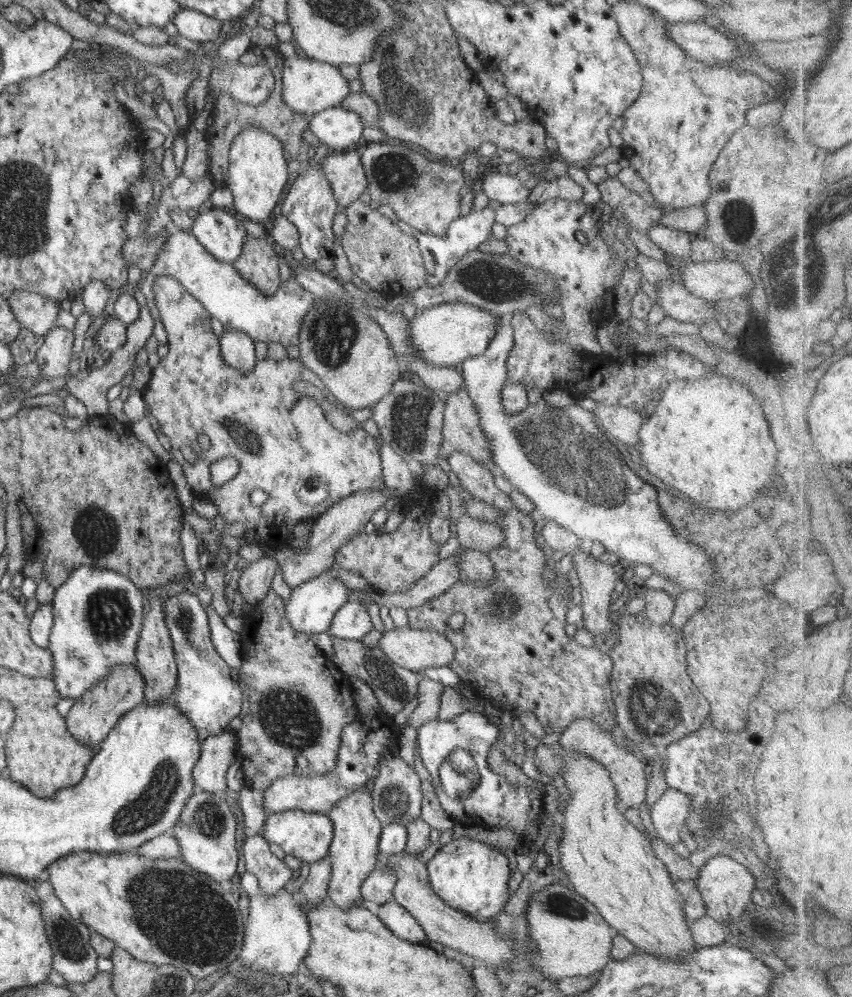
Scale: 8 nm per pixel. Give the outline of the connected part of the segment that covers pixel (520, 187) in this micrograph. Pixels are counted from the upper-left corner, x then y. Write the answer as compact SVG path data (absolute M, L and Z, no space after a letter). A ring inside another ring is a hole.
M505 173L504 176L488 176L477 188L484 190L489 200L497 200L502 204L516 204L526 201L530 190L516 177Z

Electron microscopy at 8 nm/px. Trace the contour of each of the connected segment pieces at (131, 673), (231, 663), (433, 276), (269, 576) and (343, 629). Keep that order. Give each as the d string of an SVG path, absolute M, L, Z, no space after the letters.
M137 660L129 665L118 665L114 667L102 680L99 680L88 692L85 692L71 707L65 721L68 732L91 746L96 752L100 743L106 740L110 730L117 724L118 719L142 705L145 700L145 682Z
M206 605L205 611L209 620L214 649L217 650L217 653L234 672L234 668L239 668L242 664L241 636L238 633L232 632L224 625L223 618L216 613L212 605Z
M489 205L480 211L470 211L467 215L462 215L450 223L443 238L437 238L431 234L417 235L419 249L421 250L423 261L426 267L428 284L437 284L446 276L449 268L455 266L459 258L468 252L478 249L478 246L485 240L491 238L492 225L494 224L495 210Z
M266 556L258 562L249 564L239 580L239 590L244 598L244 617L249 614L249 609L259 603L271 589L272 581L276 576L277 560Z
M349 600L334 615L327 633L330 637L340 640L360 641L373 629L368 610L362 602Z

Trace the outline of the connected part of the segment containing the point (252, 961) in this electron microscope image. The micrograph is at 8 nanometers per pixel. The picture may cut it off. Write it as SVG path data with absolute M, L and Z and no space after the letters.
M285 889L273 895L260 891L249 897L248 920L239 958L244 968L263 970L274 976L298 974L311 945L307 916L299 902Z

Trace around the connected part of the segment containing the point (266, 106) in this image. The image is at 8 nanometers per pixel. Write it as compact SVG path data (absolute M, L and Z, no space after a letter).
M250 47L248 52L243 56L247 58L250 64L267 64L268 68L274 74L274 89L268 96L268 100L260 104L240 103L228 93L214 93L214 118L215 122L209 126L207 132L204 132L205 137L211 144L208 151L208 173L217 182L218 186L226 186L228 177L228 156L229 148L234 138L238 136L239 131L246 127L256 125L260 129L264 129L272 133L276 138L280 139L283 144L284 157L286 163L290 164L292 161L304 162L309 158L317 155L319 152L316 148L310 145L304 139L304 132L309 130L309 122L304 119L304 114L297 113L288 108L282 100L282 57L280 58L280 66L278 66L278 56L272 47L262 49L260 47Z

